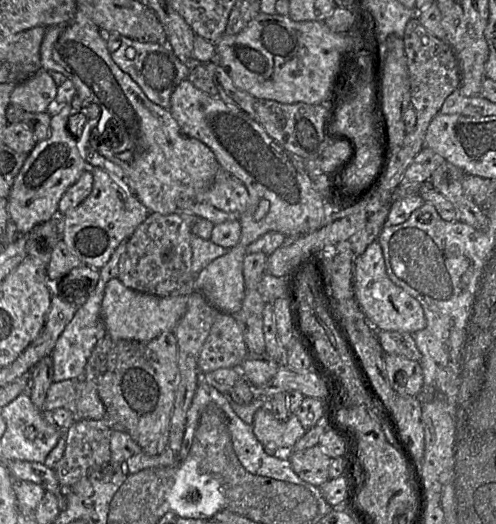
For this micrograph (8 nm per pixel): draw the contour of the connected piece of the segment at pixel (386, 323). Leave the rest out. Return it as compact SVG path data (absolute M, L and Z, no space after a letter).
M378 241L372 242L355 261L354 291L360 308L377 331L414 334L426 325L420 302L393 283L387 275L382 249Z

